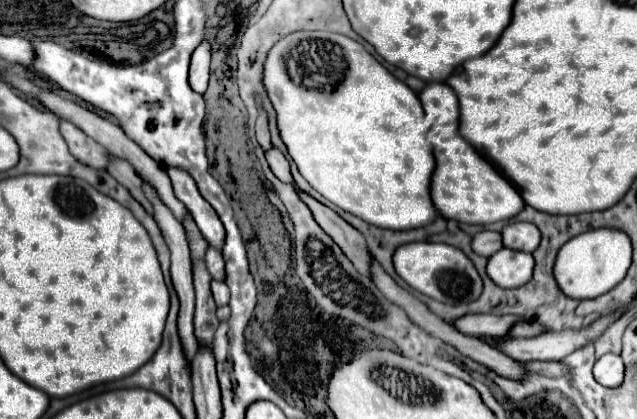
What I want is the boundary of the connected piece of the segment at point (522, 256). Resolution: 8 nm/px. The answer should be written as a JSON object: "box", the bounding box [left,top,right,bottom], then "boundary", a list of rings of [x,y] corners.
{"box":[487,248,535,288],"boundary":[[[501,248],[489,258],[487,274],[501,288],[517,288],[521,286],[517,282],[527,284],[527,280],[531,280],[533,268],[535,268],[535,260],[531,260],[531,254],[515,252],[511,248]]]}

